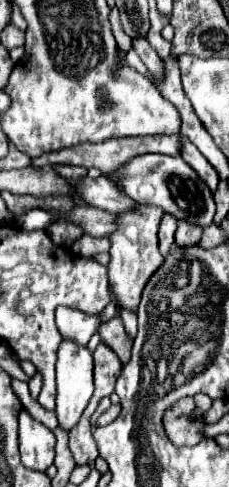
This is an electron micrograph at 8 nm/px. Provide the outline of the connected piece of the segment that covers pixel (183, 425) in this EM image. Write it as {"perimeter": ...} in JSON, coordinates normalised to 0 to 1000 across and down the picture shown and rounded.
{"perimeter":[[[790,817],[747,842],[729,842],[721,887],[764,916],[852,916],[895,899],[886,879],[904,875],[904,867],[886,858],[834,862],[843,842],[852,842],[843,817]]]}

